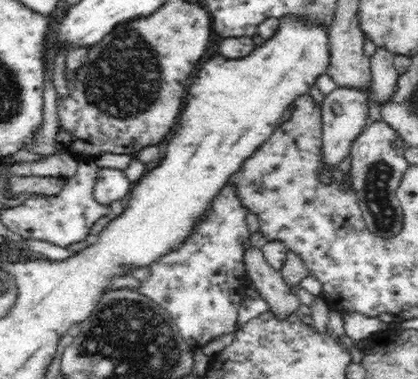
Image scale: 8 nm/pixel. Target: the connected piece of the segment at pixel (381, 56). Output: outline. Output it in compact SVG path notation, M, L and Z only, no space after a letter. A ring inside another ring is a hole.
M376 45L374 54L369 58L375 101L379 104L386 102L388 96L392 96L396 78L399 72L394 67L394 55L386 47Z

